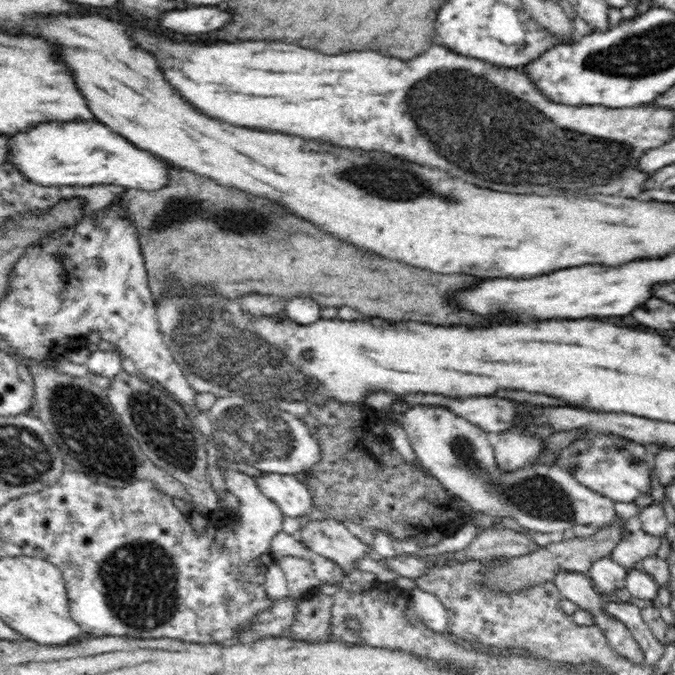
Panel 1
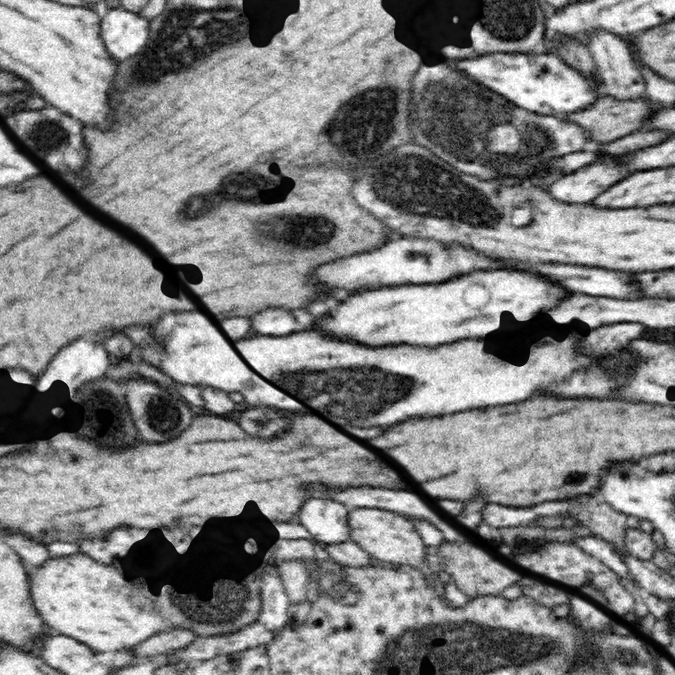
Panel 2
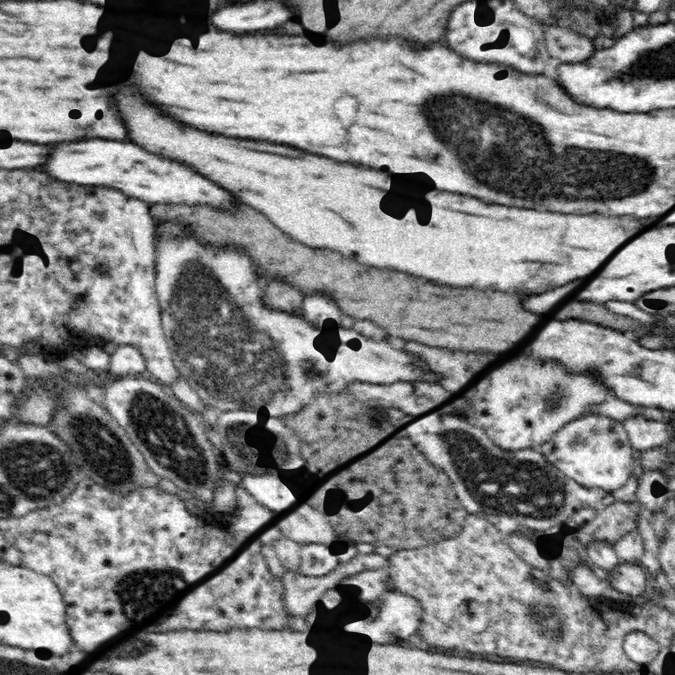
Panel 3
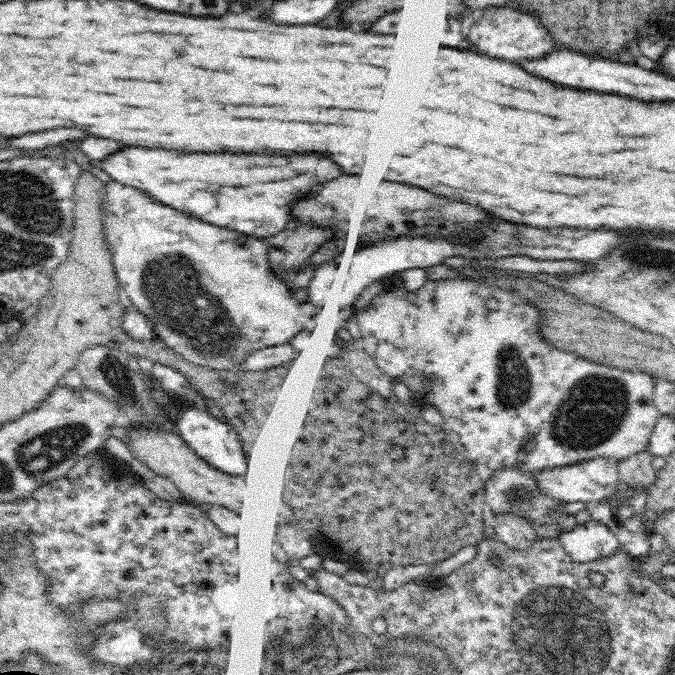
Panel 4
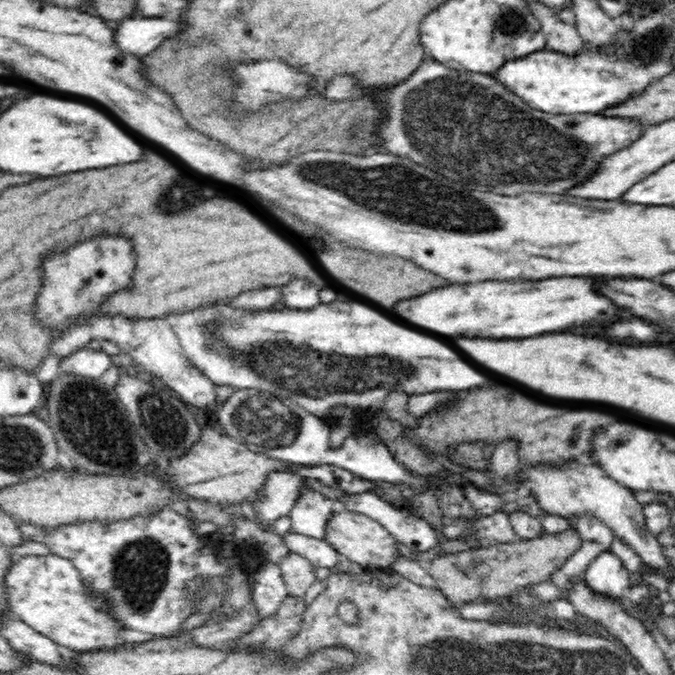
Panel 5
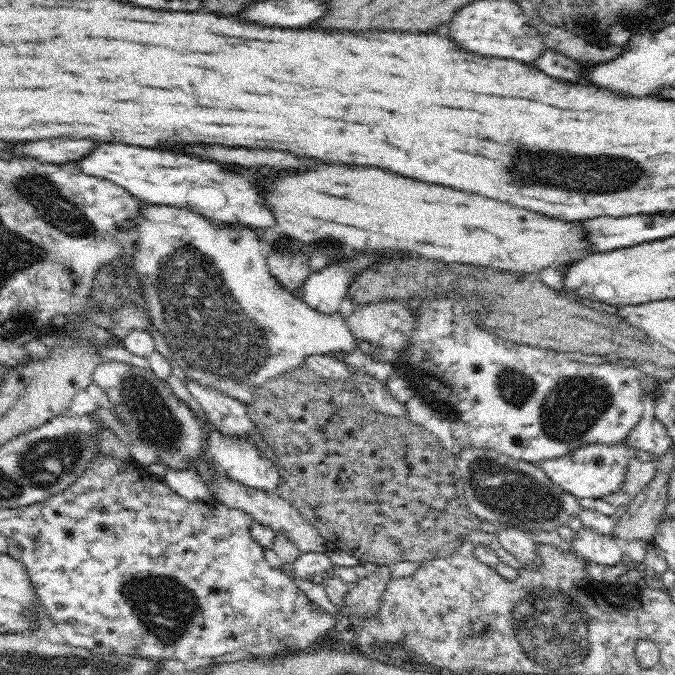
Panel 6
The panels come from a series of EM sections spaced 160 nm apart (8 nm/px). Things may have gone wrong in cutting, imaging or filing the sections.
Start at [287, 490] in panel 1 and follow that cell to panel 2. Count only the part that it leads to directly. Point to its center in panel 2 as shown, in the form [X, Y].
[327, 520]

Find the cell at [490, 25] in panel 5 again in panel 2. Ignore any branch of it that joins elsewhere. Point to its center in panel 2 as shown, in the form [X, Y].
[502, 16]

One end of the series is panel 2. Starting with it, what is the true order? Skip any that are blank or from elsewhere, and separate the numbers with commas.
2, 5, 1, 3, 6, 4

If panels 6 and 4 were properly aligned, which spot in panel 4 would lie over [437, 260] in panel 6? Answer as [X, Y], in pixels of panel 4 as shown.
[442, 261]

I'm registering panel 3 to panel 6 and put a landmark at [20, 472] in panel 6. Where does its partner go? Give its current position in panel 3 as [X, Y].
[28, 482]

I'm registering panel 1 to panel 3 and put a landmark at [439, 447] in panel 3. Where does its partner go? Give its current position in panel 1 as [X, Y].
[444, 454]

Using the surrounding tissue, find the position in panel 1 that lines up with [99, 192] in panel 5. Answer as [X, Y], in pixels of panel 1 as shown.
[92, 206]

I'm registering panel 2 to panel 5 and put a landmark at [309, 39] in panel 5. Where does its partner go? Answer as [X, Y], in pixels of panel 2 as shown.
[310, 34]

